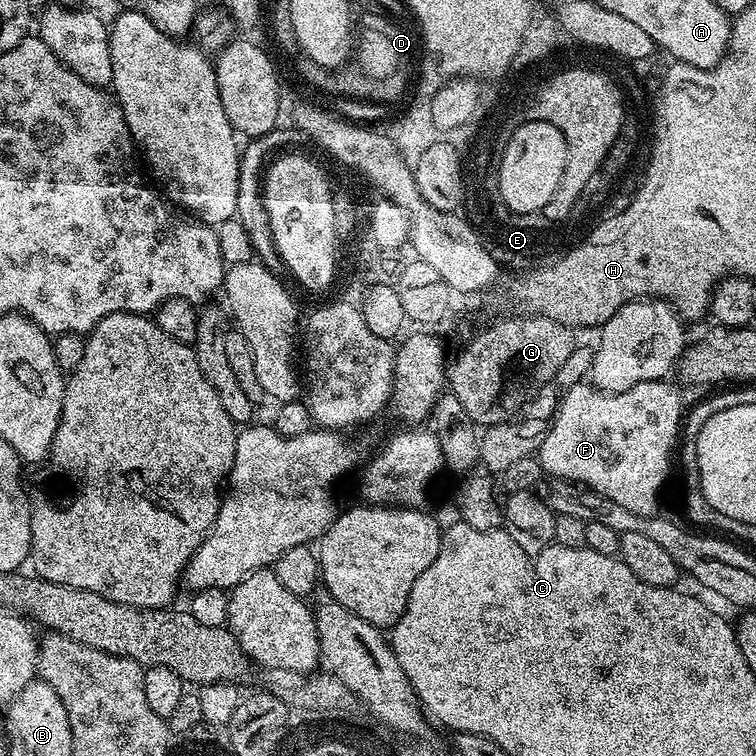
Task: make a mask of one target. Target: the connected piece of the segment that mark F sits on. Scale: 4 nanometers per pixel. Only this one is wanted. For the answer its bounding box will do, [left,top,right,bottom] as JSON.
[551,379,686,515]

